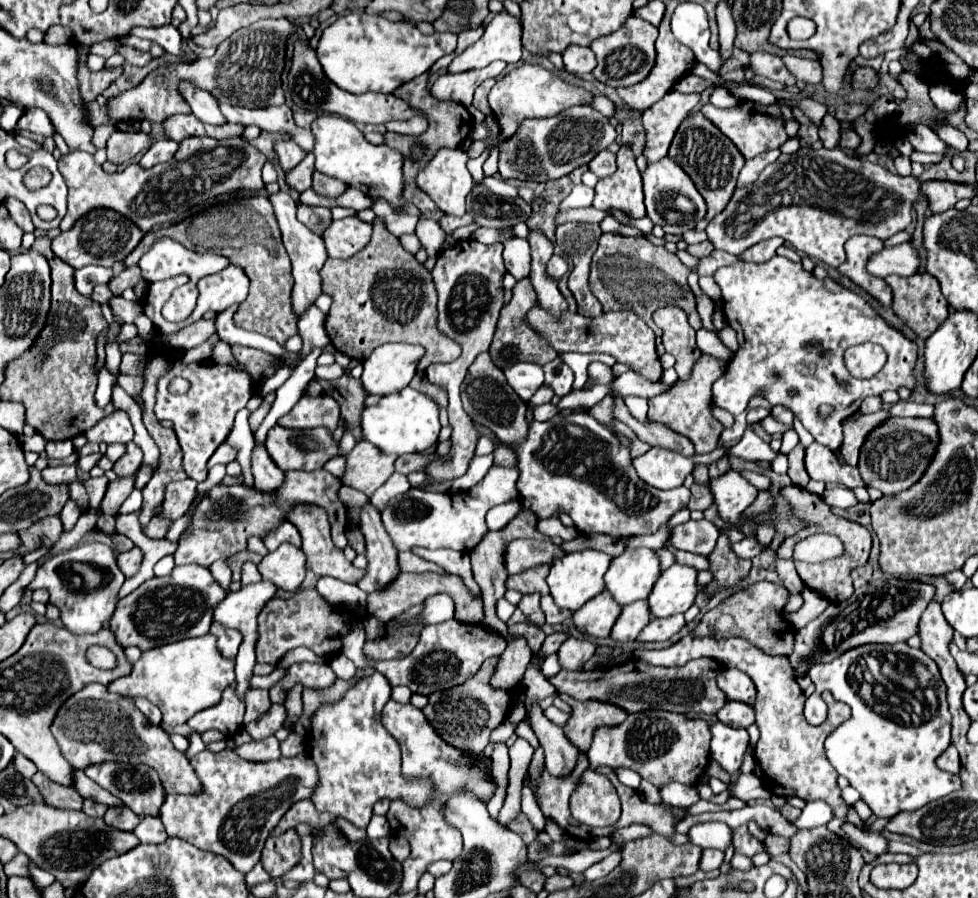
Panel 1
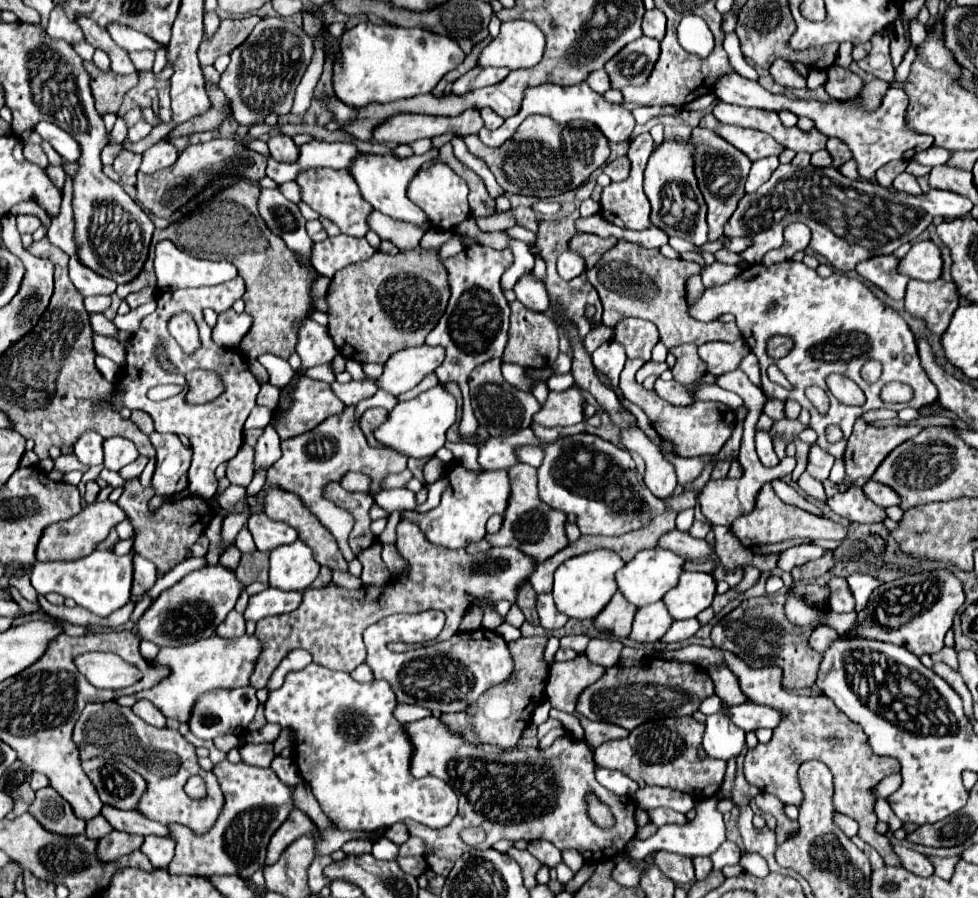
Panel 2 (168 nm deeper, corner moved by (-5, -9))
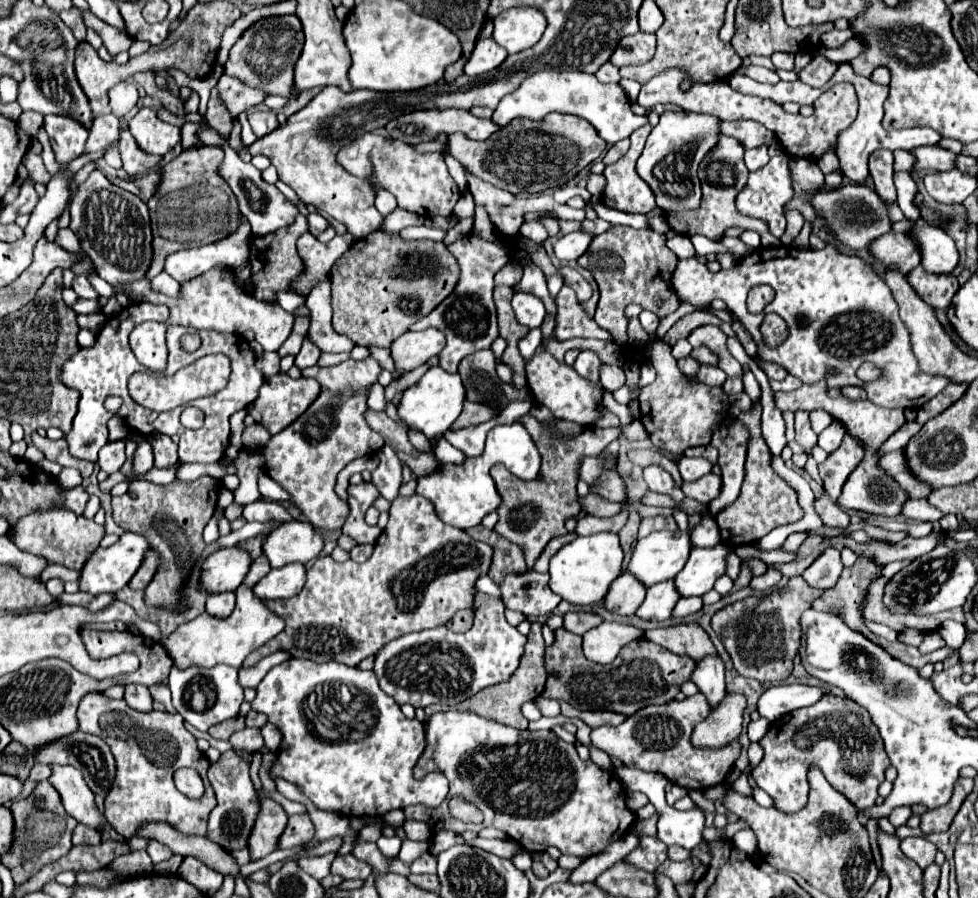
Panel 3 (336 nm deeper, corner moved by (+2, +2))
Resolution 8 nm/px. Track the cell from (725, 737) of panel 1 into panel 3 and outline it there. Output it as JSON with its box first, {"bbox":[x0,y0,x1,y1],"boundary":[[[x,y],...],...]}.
{"bbox":[690,654,726,708],"boundary":[[[718,654],[706,656],[702,662],[696,664],[694,676],[690,676],[690,680],[698,686],[698,690],[708,698],[710,706],[714,708],[726,694],[722,658]]]}

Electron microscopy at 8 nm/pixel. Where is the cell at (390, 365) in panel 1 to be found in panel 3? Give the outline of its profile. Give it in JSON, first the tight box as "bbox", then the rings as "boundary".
{"bbox":[390,328,446,374],"boundary":[[[426,328],[422,332],[404,332],[390,348],[396,370],[404,374],[422,366],[432,356],[440,354],[444,344],[446,338],[436,328]]]}

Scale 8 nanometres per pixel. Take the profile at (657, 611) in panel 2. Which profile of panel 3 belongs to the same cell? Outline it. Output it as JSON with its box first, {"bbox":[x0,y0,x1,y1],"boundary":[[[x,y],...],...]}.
{"bbox":[636,580,680,620],"boundary":[[[664,580],[648,588],[644,604],[636,610],[636,616],[644,620],[668,620],[676,602],[680,600],[680,592],[674,580]]]}

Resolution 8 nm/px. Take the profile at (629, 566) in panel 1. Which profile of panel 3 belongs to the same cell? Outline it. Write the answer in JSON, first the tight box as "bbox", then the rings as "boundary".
{"bbox":[628,530,690,586],"boundary":[[[660,530],[640,538],[632,550],[628,572],[644,586],[672,580],[686,564],[690,554],[690,534],[682,530]]]}

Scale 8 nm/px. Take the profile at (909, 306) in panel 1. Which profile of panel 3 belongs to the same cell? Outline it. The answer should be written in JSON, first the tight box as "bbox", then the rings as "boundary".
{"bbox":[908,266,958,310],"boundary":[[[922,266],[908,272],[908,282],[922,296],[922,300],[932,304],[936,310],[948,308],[958,290],[958,280],[954,274],[930,274]]]}

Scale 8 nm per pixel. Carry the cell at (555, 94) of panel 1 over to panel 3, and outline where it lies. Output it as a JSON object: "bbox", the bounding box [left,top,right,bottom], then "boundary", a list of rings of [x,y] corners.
{"bbox":[492,68,648,144],"boundary":[[[544,68],[542,72],[534,72],[528,76],[514,92],[504,96],[494,110],[492,122],[498,126],[506,126],[514,118],[528,118],[528,120],[542,120],[550,112],[574,114],[588,120],[598,134],[608,142],[616,144],[628,138],[634,130],[648,124],[645,116],[636,116],[630,108],[630,100],[620,84],[602,84],[594,74],[586,74],[580,70],[559,70],[559,68]]]}

